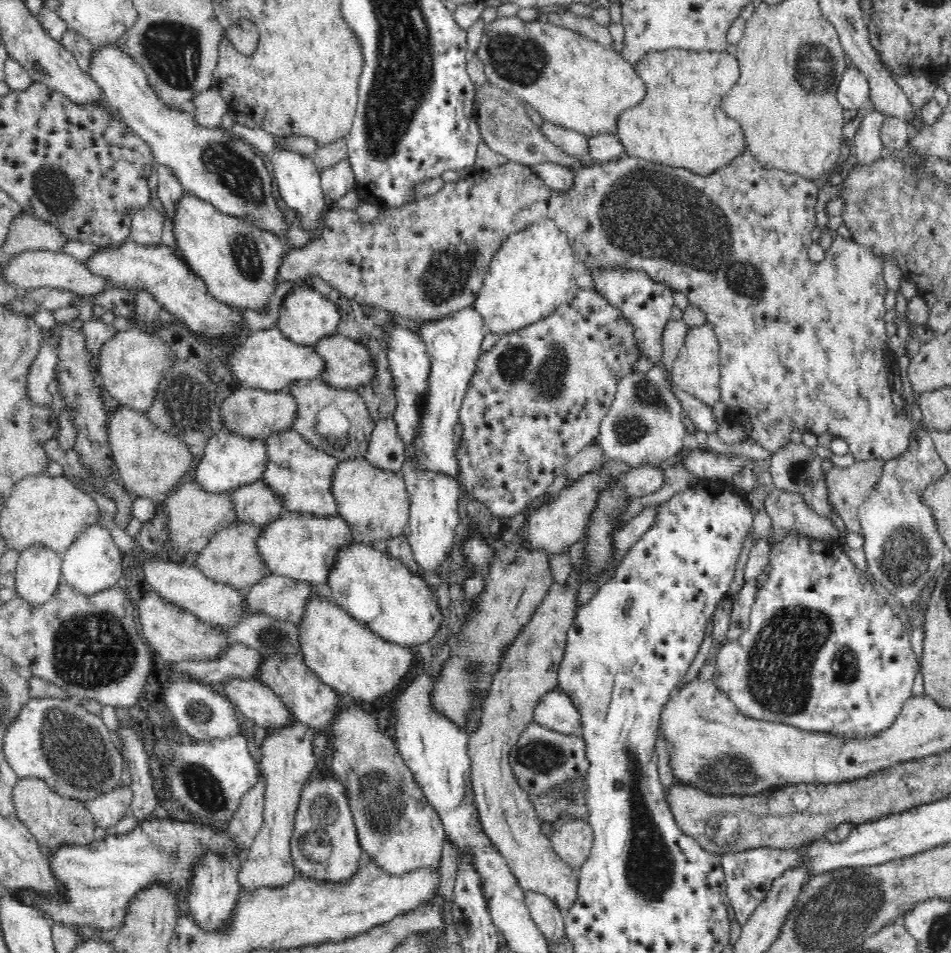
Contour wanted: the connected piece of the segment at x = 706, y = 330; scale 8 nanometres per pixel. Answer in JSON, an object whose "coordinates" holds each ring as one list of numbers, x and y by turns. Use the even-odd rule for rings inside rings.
{"coordinates":[[710,322,689,328,676,360,671,364,671,376,675,384,688,395,712,407,720,400,720,346,714,326]]}

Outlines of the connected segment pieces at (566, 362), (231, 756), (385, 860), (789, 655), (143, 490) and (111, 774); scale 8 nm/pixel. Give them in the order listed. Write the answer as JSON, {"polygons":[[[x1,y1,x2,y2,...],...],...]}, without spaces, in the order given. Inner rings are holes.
{"polygons":[[[579,287,568,292,564,302,560,302,554,314,548,315,545,320,512,333,504,333,500,337,500,340,490,350,486,350,479,357,476,373,468,382,468,388,466,388,461,400,457,422,460,422,460,426,462,426,462,434,460,434,460,440,456,442,456,448,454,448,454,459,457,463,455,477,460,483,462,491,466,491,474,499,477,498,493,515,510,517,524,512,534,500,538,500,538,496,545,494,544,492,552,486,554,478,565,473,566,466,572,456,578,454,580,450,584,450,592,439,597,438,601,422,610,410,613,396,616,394,616,384,626,374,634,372,632,366,634,366,634,362,640,359,640,352,636,351,632,327,622,319,620,311,612,308,595,291]],[[162,733,152,738,152,755,160,762,162,780,172,799,210,822,228,822,242,795,255,783,257,766,241,734,185,742,177,735]],[[358,703,346,706,332,720,328,729,328,733,331,734,333,774,344,787,363,860,372,862,384,871,384,875,392,877,402,876,417,869,439,870,443,846,447,840,444,827,441,826,438,814,426,801,394,741,386,736,373,713,370,710,364,710]],[[790,534,782,542,772,546,769,557,768,578,752,605,747,629,739,637,726,640,716,657,715,671,708,674,708,677,740,713,757,721,781,722,802,730,832,731,840,734,840,737,872,737,879,730,888,728,912,694,918,676,918,658,912,650,911,634,906,630,902,620,894,615,894,608,888,606,883,596,879,596,872,582,856,567,839,542,828,544,824,540]],[[121,408,107,418,107,432,111,459,116,464,120,482,127,490,151,498,155,504,166,500,170,490,191,470,195,456,187,442,176,433,160,428,145,411]],[[31,698,8,728,3,753,17,778,38,777,63,798,92,803,122,786,124,756,99,715,60,698]]]}

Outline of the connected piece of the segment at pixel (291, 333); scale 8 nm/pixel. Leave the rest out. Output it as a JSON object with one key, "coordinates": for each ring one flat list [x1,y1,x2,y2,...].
{"coordinates":[[299,282,299,285,294,285,291,288,290,294,283,298,279,310,278,325,287,338,300,345,316,346,326,338,337,334,341,315,336,303,332,299,322,295,320,291,312,289,312,287,304,287,304,284]]}

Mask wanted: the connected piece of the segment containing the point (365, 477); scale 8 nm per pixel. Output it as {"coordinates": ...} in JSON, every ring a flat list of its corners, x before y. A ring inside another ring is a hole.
{"coordinates":[[366,459,342,461,332,478,332,493,336,497,337,514,350,523,361,542,382,542,407,532,410,502,400,472,374,466]]}

